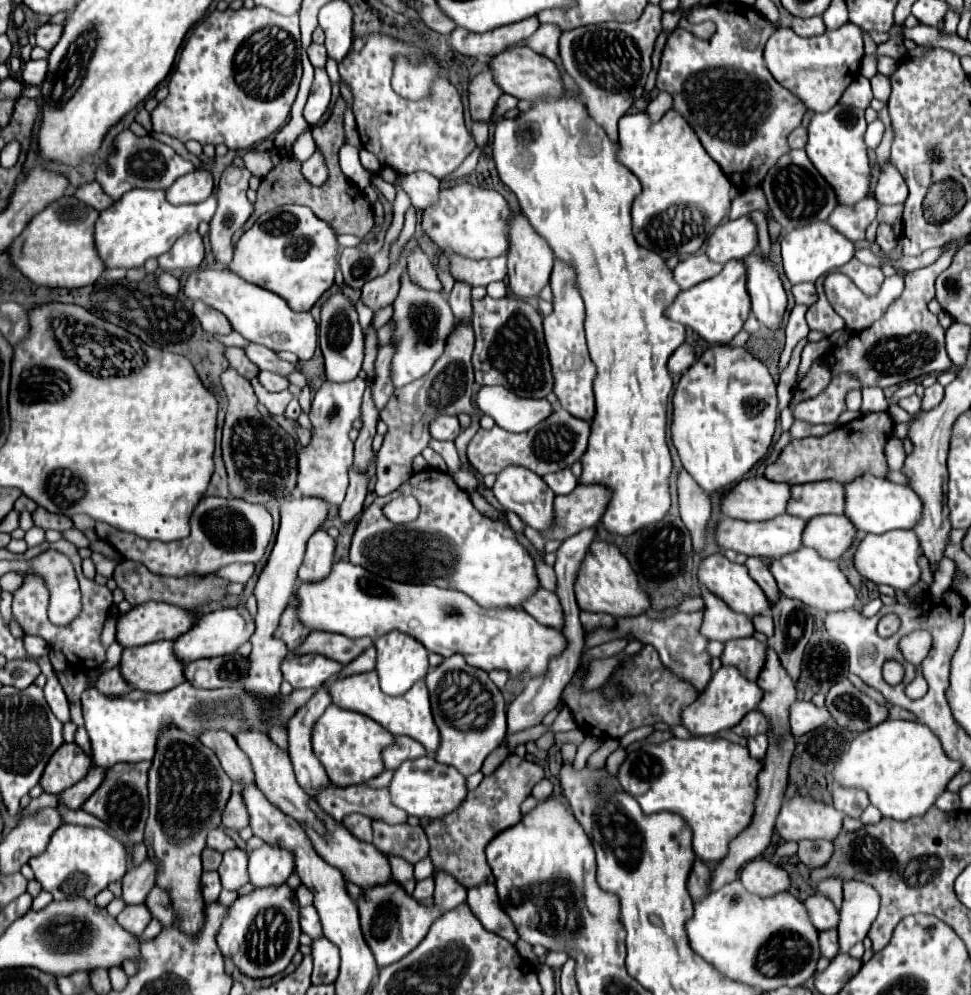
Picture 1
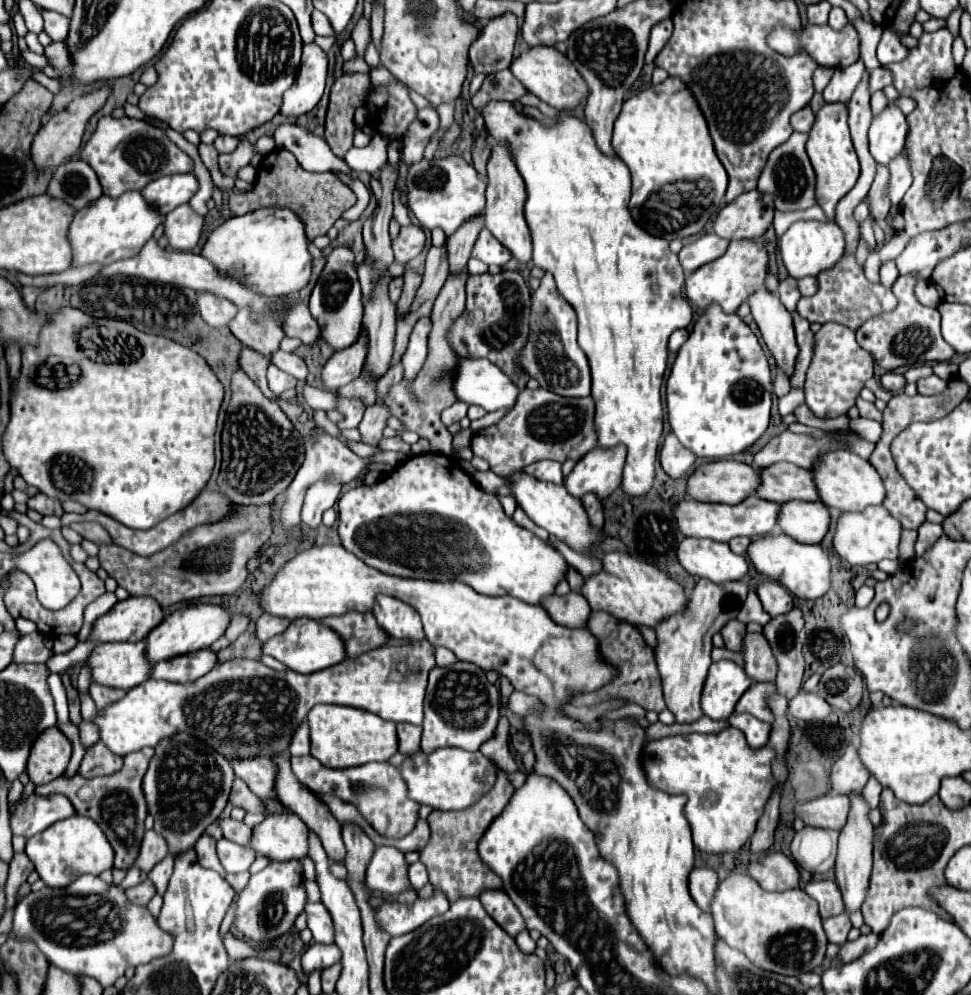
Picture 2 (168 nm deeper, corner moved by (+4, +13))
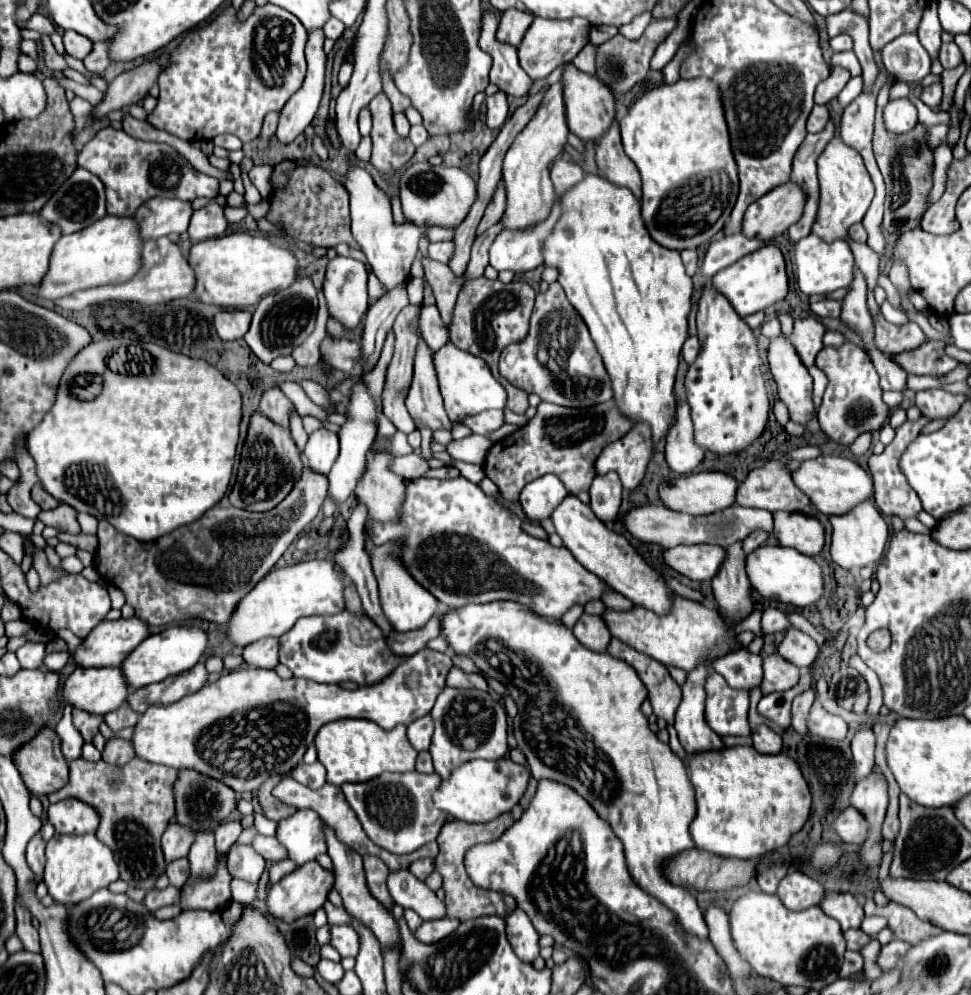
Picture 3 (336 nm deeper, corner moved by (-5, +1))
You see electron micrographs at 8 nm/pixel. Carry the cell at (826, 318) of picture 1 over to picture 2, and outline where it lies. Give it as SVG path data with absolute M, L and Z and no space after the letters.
M845 253L831 269L821 271L817 275L819 291L811 297L801 297L797 303L797 313L805 317L809 323L829 323L837 321L841 325L847 325L851 329L857 329L865 319L879 315L881 311L891 311L895 307L895 295L891 289L885 289L879 283L871 283L865 277L863 265L857 263L855 253Z

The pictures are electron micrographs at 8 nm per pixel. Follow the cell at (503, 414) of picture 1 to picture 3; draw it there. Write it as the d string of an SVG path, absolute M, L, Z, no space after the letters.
M446 343L438 351L434 351L434 371L438 377L440 393L444 397L444 409L448 413L450 421L454 421L454 423L462 421L464 417L482 413L486 409L504 409L506 391L492 377L490 369L486 367L486 363L480 357L470 355L462 349L454 347L452 343Z

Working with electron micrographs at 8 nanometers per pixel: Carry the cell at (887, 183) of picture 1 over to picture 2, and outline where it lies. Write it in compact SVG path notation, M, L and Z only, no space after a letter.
M887 105L887 109L881 115L877 115L877 119L873 119L869 127L869 151L873 159L887 167L897 155L901 155L905 135L905 115L897 107Z

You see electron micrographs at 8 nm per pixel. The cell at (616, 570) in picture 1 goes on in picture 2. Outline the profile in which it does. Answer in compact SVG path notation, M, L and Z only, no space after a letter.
M609 551L603 555L603 571L585 579L581 595L589 601L593 611L609 611L617 619L631 621L633 625L655 627L661 619L685 607L685 593L679 583L667 577L657 567L631 557L625 551Z

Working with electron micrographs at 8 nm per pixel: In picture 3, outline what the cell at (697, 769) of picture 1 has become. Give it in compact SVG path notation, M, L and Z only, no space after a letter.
M724 747L690 757L696 817L690 835L698 849L722 857L758 859L784 847L810 817L812 795L798 763L788 755L762 755L754 747Z

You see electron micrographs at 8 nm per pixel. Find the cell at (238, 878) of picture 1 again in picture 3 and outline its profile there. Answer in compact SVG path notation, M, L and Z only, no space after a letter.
M234 843L228 851L228 869L232 877L244 881L258 881L264 873L264 857L258 855L252 845Z

